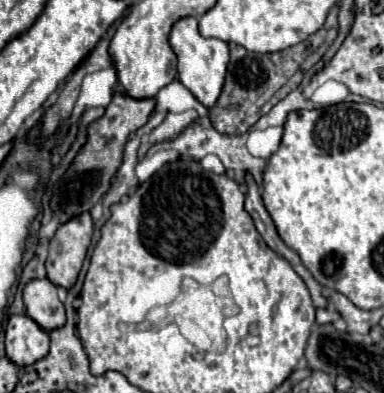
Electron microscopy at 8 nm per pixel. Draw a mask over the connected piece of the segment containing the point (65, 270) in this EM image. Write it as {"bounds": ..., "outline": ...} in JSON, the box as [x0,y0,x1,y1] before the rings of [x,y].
{"bounds":[45,212,93,290],"outline":[[[89,212],[59,226],[49,244],[49,254],[45,260],[47,280],[51,280],[55,286],[69,290],[79,276],[91,238],[93,220]]]}

